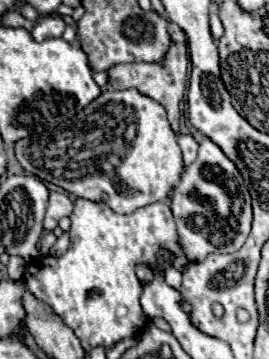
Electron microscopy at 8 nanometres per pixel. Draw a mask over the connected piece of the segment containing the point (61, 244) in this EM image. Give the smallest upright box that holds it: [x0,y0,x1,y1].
[50,232,70,256]

